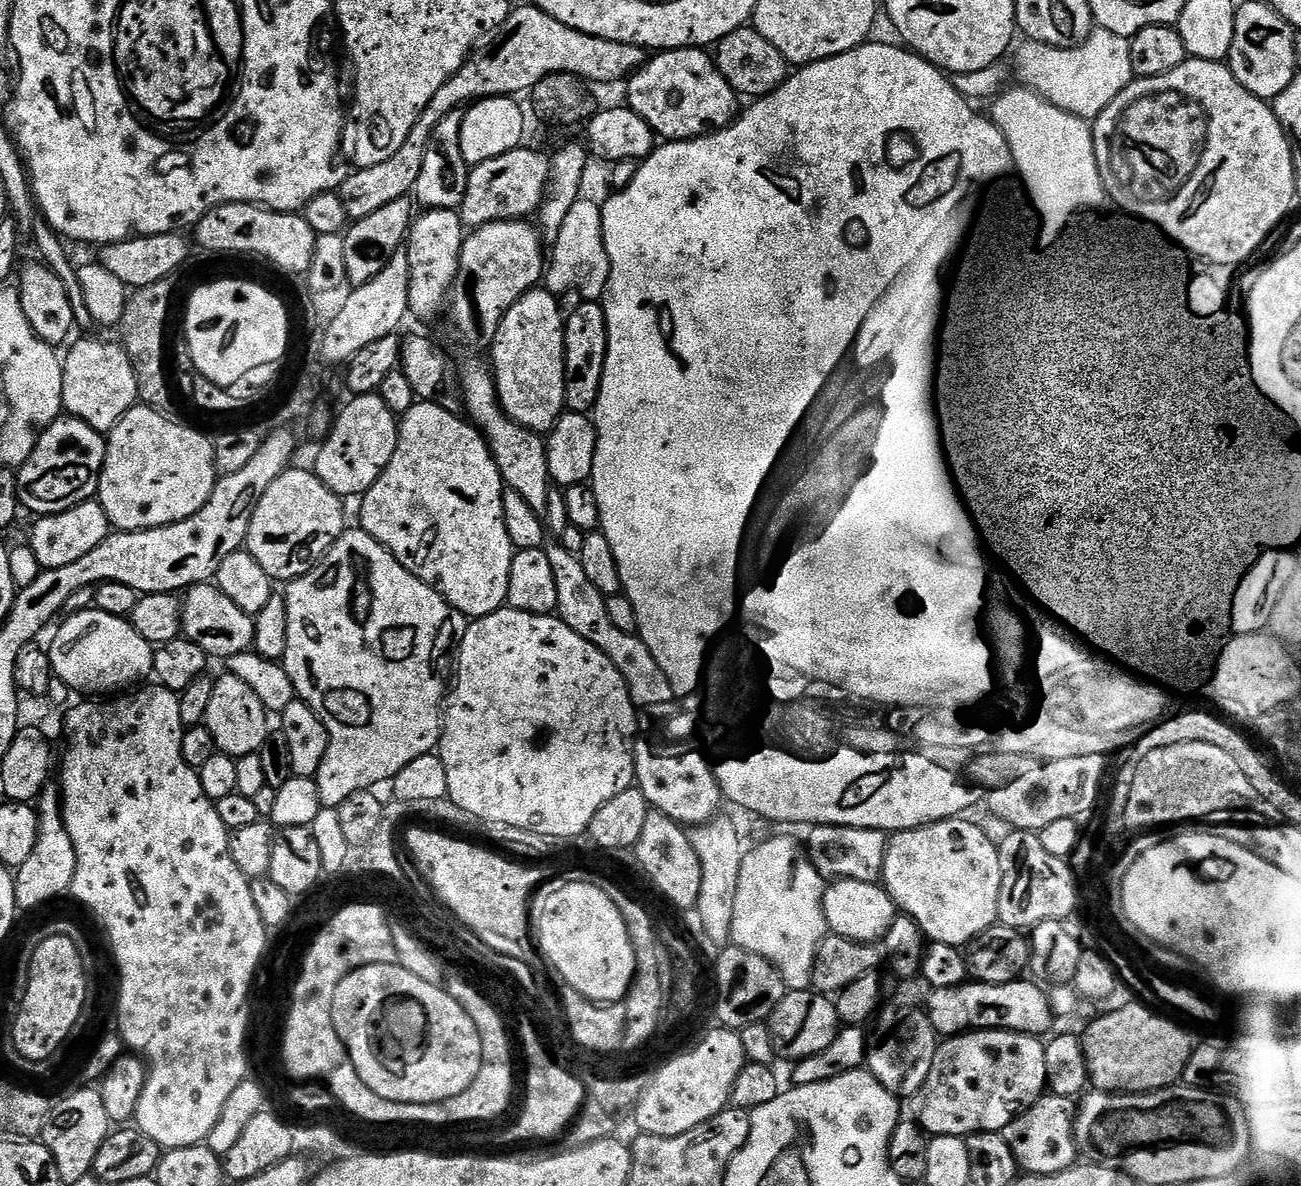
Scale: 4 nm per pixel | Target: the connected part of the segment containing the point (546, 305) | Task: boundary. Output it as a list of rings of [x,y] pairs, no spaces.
[[[533,286],[527,292],[523,292],[518,299],[512,303],[504,312],[504,316],[500,320],[500,324],[496,327],[496,331],[491,333],[492,340],[492,364],[490,363],[490,371],[493,380],[496,381],[496,396],[500,400],[500,407],[503,408],[506,415],[514,422],[518,422],[523,428],[528,428],[537,434],[547,433],[548,429],[555,424],[556,419],[560,417],[560,413],[565,411],[564,403],[564,320],[562,312],[560,316],[560,308],[556,305],[557,297],[549,292],[543,286]]]

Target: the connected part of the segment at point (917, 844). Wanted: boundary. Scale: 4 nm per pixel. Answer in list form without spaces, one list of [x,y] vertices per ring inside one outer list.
[[[964,818],[939,820],[920,828],[891,833],[887,837],[888,845],[882,848],[882,859],[878,864],[879,879],[884,891],[888,893],[889,901],[895,907],[897,904],[899,911],[909,916],[923,935],[925,932],[929,936],[929,941],[949,946],[955,946],[959,940],[967,941],[975,937],[985,923],[984,912],[986,916],[990,908],[986,894],[990,852],[984,849],[984,832],[975,828],[970,821],[960,819]]]

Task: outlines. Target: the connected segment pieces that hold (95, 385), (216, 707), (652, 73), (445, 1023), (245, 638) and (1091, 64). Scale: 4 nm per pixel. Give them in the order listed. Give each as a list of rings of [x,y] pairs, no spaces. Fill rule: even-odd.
[[[80,340],[68,353],[63,353],[62,363],[62,402],[63,411],[67,415],[107,434],[130,409],[137,407],[140,398],[138,378],[130,358],[119,343]]]
[[[231,674],[223,675],[215,677],[210,702],[204,712],[203,725],[210,730],[210,738],[217,753],[233,758],[259,753],[269,735],[270,713],[258,694],[254,694],[254,690],[250,690],[250,686],[242,682],[242,678],[234,678]]]
[[[703,47],[660,50],[653,58],[645,59],[627,77],[627,107],[638,113],[652,127],[653,133],[665,141],[687,140],[715,130],[734,116],[734,93],[730,82],[716,69],[716,61]]]
[[[363,964],[360,968],[353,969],[346,975],[341,976],[335,981],[332,992],[332,1004],[330,1000],[330,1011],[332,1013],[332,1025],[338,1034],[338,1038],[344,1044],[344,1049],[348,1051],[350,1062],[354,1064],[354,1070],[358,1072],[358,1078],[362,1078],[362,1082],[366,1082],[366,1086],[370,1086],[370,1090],[374,1090],[374,1094],[378,1094],[382,1098],[386,1098],[390,1102],[406,1102],[407,1104],[435,1104],[439,1101],[447,1099],[457,1092],[465,1088],[466,1081],[470,1076],[470,1069],[473,1067],[472,1055],[478,1052],[478,1041],[476,1028],[467,1016],[466,1010],[457,1001],[447,987],[439,988],[431,979],[423,980],[418,975],[412,974],[410,970],[406,970],[402,965],[395,964]]]
[[[215,583],[194,584],[183,593],[180,605],[180,627],[183,639],[194,642],[209,657],[227,658],[234,654],[247,652],[253,647],[256,638],[256,622],[247,616]]]
[[[1093,27],[1086,39],[1066,48],[1029,39],[1023,43],[1017,43],[1016,53],[1015,48],[1011,53],[1012,68],[1020,79],[1017,81],[1076,116],[1094,118],[1134,79],[1129,37],[1119,36],[1105,28]]]

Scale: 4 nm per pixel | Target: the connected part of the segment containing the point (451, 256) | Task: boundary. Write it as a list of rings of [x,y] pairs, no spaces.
[[[450,208],[424,210],[412,220],[406,237],[409,256],[408,306],[412,316],[436,316],[439,312],[441,315],[452,279],[460,265],[465,235],[465,225]]]

